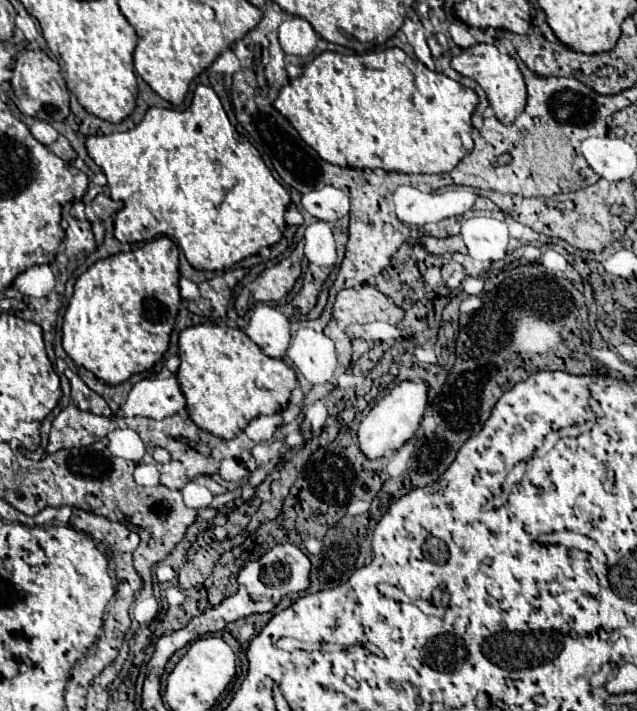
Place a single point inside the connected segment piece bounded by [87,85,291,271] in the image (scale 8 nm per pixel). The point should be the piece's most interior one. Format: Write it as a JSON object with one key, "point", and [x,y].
{"point":[188,175]}

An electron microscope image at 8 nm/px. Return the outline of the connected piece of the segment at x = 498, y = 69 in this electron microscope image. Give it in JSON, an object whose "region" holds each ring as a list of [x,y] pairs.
{"region":[[[477,43],[469,49],[463,49],[459,55],[455,55],[451,59],[451,67],[461,73],[463,77],[475,79],[481,89],[487,95],[489,107],[495,111],[495,117],[503,123],[503,125],[511,125],[517,115],[521,115],[525,101],[527,101],[527,89],[523,83],[523,75],[515,63],[515,59],[511,59],[507,53],[501,53],[495,45],[487,45],[487,43]]]}

